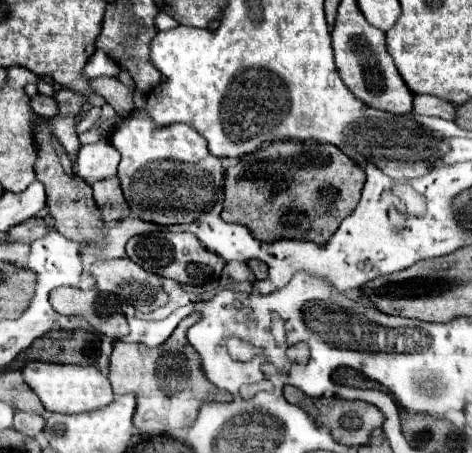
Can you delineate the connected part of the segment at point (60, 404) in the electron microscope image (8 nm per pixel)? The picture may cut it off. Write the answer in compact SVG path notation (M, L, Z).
M28 362L22 368L24 382L38 394L48 412L60 414L80 414L92 412L108 406L114 400L110 380L96 366L76 366L76 364L46 364L46 362Z

